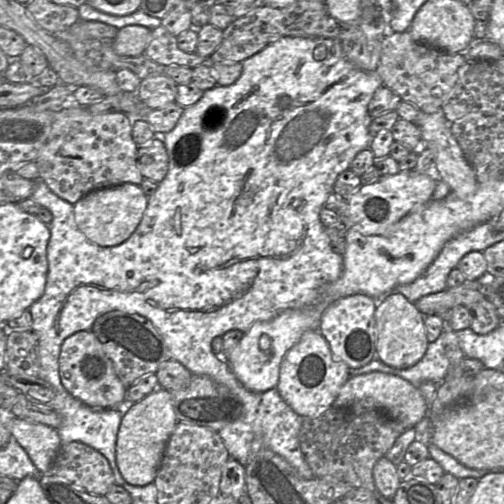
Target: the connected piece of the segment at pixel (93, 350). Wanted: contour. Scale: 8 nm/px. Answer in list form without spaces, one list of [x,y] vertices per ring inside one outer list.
[[[91,330],[76,332],[63,341],[59,355],[59,375],[64,388],[93,409],[115,408],[125,401],[127,388],[117,377],[112,361]]]

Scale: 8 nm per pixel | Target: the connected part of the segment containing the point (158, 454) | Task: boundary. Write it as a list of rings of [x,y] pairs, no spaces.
[[[158,387],[122,413],[116,440],[116,464],[127,483],[145,486],[157,476],[166,444],[178,423],[171,394]]]

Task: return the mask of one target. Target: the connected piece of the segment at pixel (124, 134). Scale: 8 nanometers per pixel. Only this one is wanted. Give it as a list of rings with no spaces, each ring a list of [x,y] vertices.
[[[71,105],[55,113],[49,137],[35,162],[40,179],[53,193],[73,205],[88,192],[99,188],[123,183],[140,185],[144,176],[137,164],[138,147],[132,138],[132,117],[123,112],[92,114],[86,107]]]

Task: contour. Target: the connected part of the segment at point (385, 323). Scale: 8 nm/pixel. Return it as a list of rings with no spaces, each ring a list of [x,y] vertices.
[[[400,292],[384,295],[377,302],[376,352],[379,360],[396,369],[406,369],[419,362],[425,355],[429,341],[424,325],[424,315]]]

